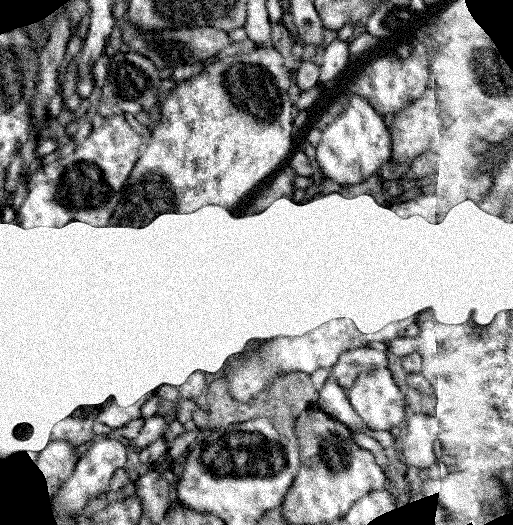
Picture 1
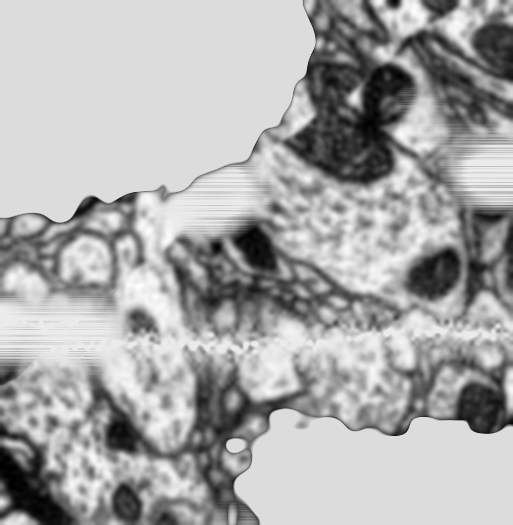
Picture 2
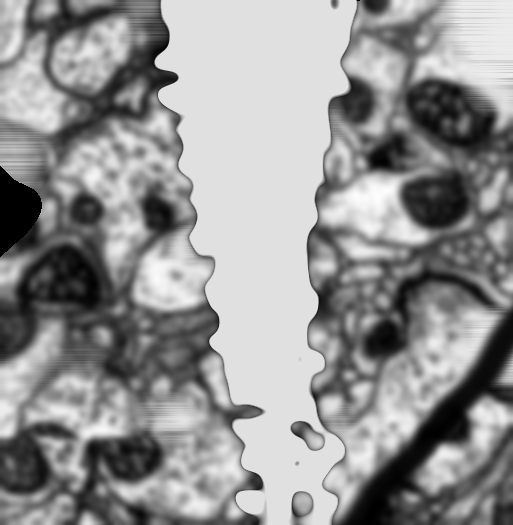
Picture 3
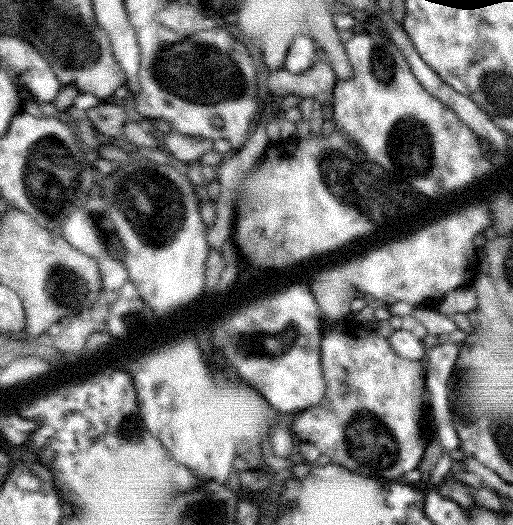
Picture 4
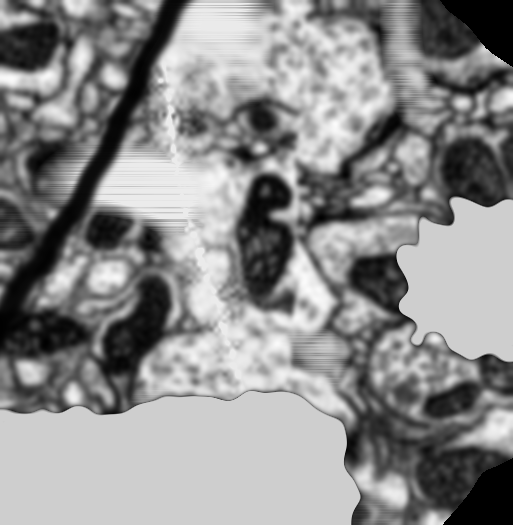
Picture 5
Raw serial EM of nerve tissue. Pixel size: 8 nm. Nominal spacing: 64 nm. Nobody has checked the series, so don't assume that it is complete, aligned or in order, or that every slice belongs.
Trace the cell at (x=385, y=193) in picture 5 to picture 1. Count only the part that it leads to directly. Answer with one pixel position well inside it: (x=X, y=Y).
(x=337, y=57)

